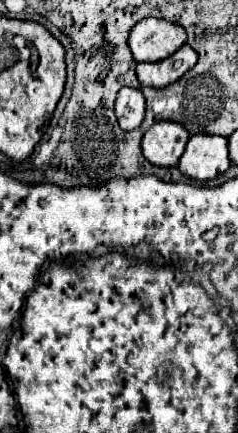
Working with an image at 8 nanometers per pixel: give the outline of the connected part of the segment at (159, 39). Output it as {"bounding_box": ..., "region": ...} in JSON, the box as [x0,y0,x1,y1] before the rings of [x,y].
{"bounding_box":[129,19,187,63],"region":[[[143,19],[129,33],[129,49],[139,63],[155,63],[171,57],[187,43],[187,33],[181,25],[165,19]]]}

